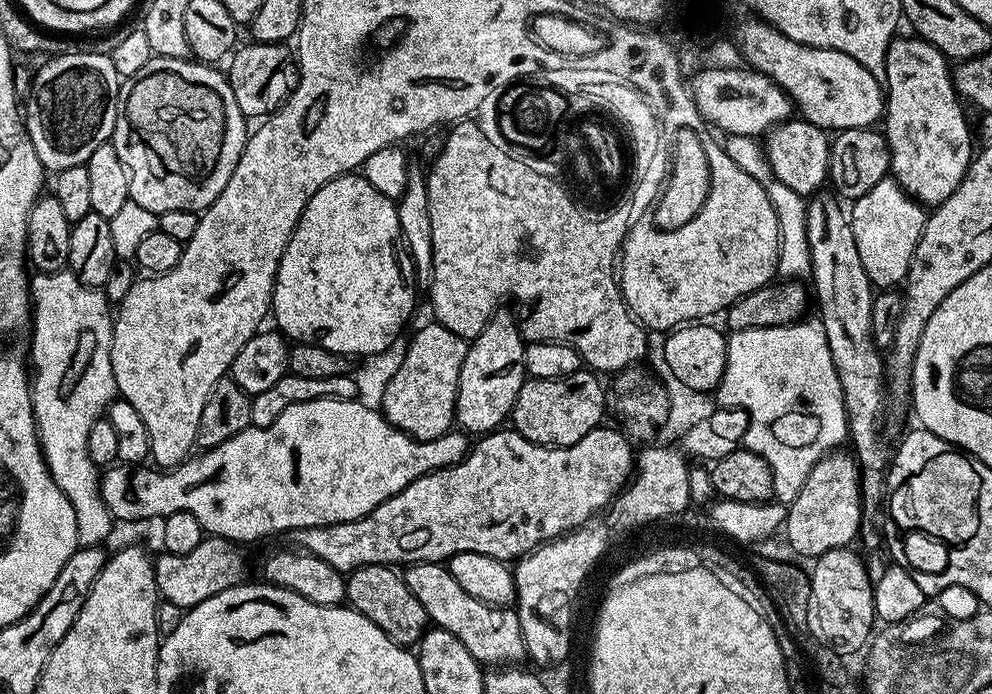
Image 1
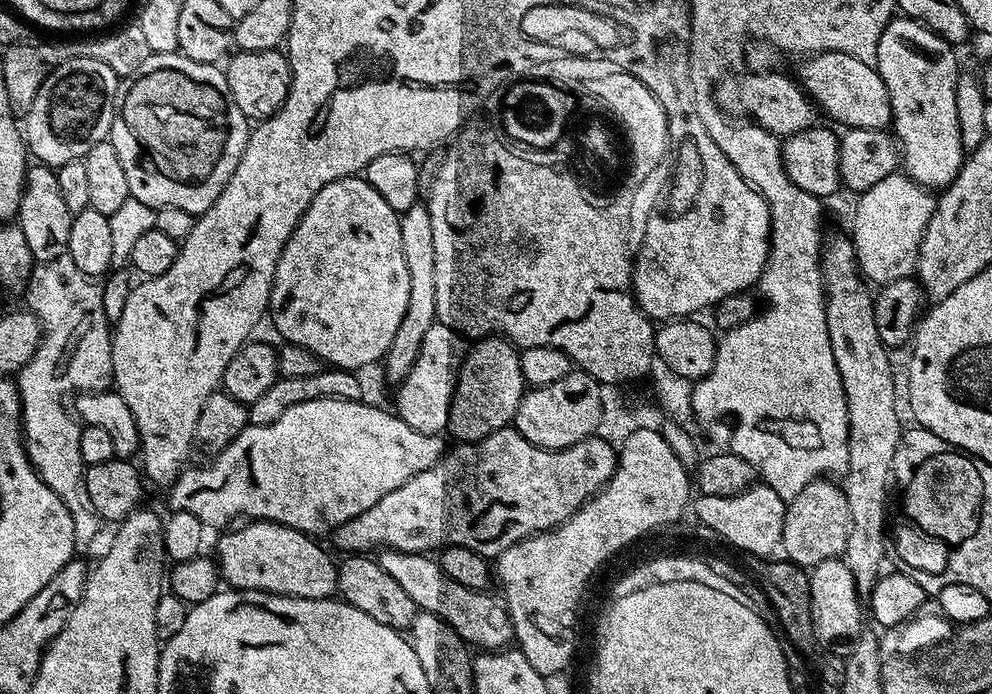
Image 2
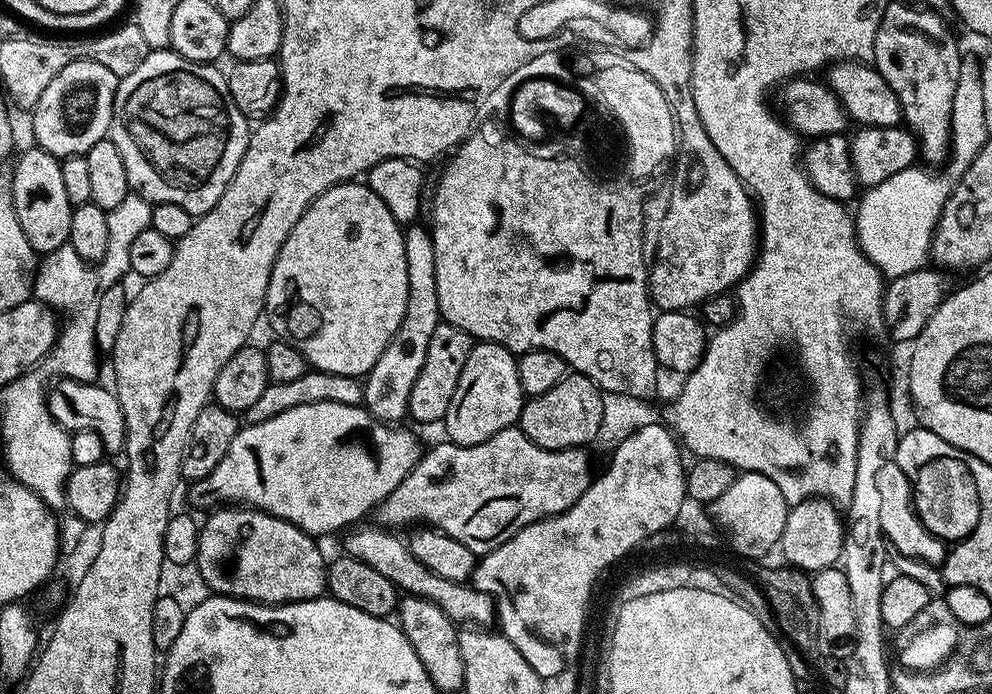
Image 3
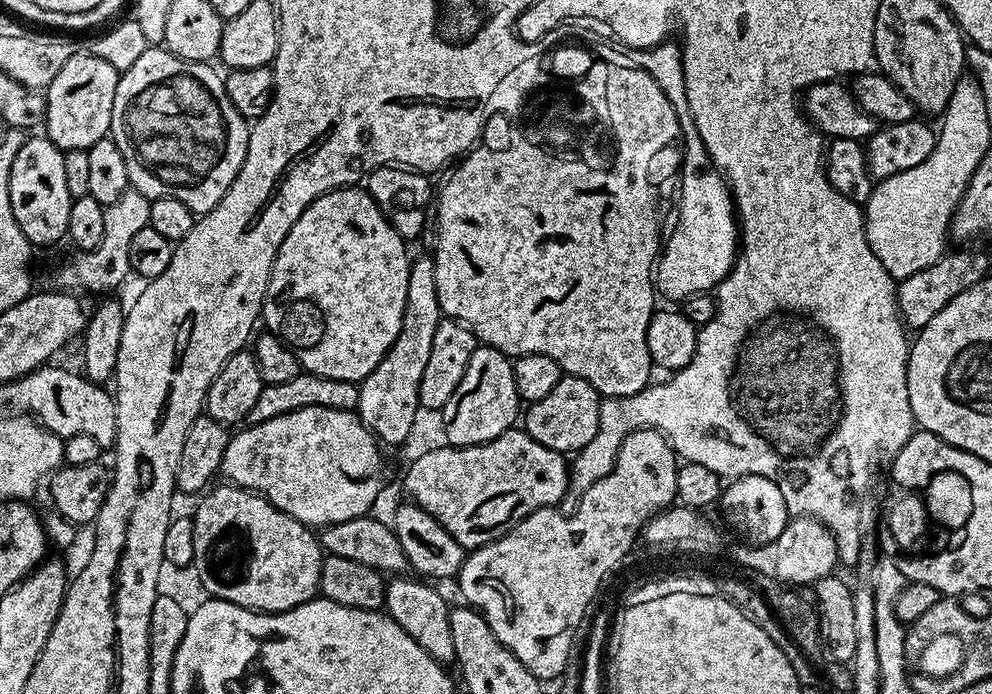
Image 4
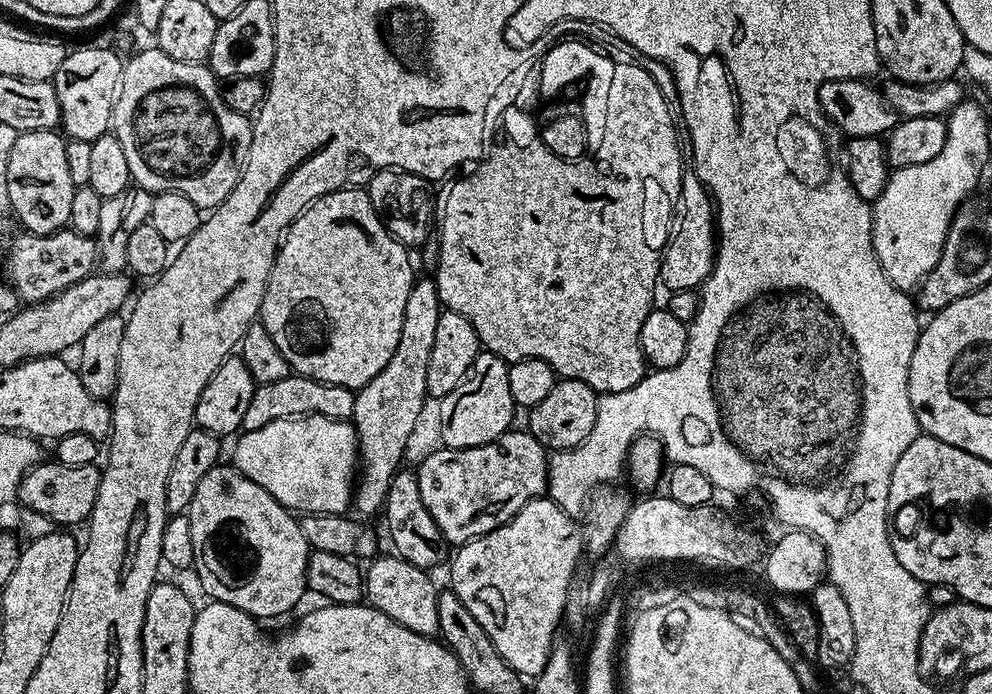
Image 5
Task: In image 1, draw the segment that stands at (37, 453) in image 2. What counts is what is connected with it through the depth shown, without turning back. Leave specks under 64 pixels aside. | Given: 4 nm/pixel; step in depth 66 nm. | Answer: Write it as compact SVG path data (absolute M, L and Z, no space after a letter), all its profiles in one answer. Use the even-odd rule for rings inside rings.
M70 270L36 272L30 291L32 364L36 367L30 387L36 436L49 474L74 506L79 547L95 548L105 543L114 521L100 497L98 465L86 450L86 440L90 426L109 411L108 403L118 396L110 362L114 312L103 291L87 288Z

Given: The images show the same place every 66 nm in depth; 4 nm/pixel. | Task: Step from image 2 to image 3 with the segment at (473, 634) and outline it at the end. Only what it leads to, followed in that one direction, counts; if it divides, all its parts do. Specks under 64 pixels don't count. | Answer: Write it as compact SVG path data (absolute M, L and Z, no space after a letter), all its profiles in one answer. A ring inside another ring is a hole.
M364 526L353 527L347 533L349 536L344 540L343 551L358 558L358 562L366 562L366 566L378 570L378 574L390 578L392 585L401 593L434 602L460 626L488 626L496 620L496 604L490 598L490 594L473 588L471 583L450 582L450 578L442 578L439 574L434 574L434 570L426 570L426 566L422 566L422 562L418 562L418 558L410 554L407 543L392 533L395 531L384 526L360 527Z

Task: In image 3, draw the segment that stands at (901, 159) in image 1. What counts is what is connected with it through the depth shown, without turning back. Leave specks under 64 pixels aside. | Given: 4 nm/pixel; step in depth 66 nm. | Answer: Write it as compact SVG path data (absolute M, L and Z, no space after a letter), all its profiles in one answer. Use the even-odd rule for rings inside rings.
M890 2L886 6L886 10L882 14L882 22L878 22L878 34L874 38L874 66L882 74L882 78L886 78L886 82L890 86L890 90L894 90L898 94L898 102L900 109L904 115L903 123L907 125L913 136L916 137L918 145L918 152L921 157L924 156L929 160L927 163L932 166L940 166L949 159L950 149L952 147L952 131L950 130L950 102L954 102L954 85L958 82L958 66L960 65L960 58L962 49L956 45L956 40L952 37L950 29L944 25L945 17L938 12L932 12L929 8L918 8L915 3L908 2L908 4L896 4Z

